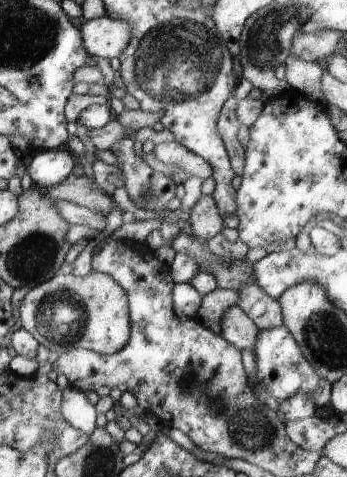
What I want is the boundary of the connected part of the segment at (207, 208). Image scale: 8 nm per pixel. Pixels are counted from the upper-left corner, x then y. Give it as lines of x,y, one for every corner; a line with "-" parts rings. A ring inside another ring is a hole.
202,195
191,210
190,223
193,235
208,241
224,229
224,220
211,195

